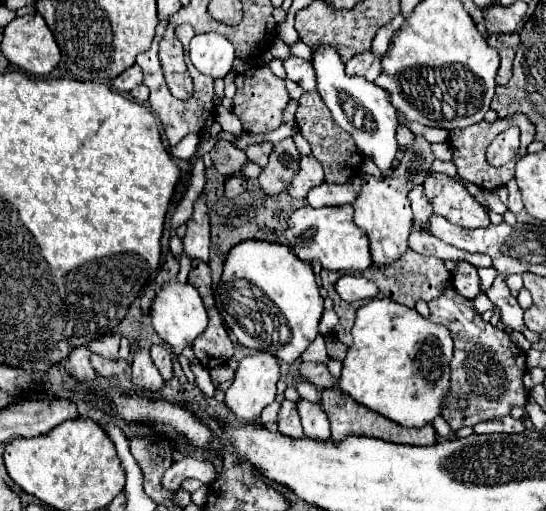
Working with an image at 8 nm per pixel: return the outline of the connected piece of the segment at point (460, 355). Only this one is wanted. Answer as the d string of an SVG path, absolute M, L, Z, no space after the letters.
M453 288L445 290L439 298L429 302L431 316L429 318L439 318L443 326L449 328L455 350L453 350L453 360L451 360L451 400L453 406L457 400L465 400L465 408L451 408L449 404L443 410L443 418L449 422L451 430L457 432L463 426L475 426L477 422L493 420L511 414L513 406L525 408L529 400L529 392L523 386L523 376L527 374L527 356L523 350L519 350L511 338L485 322L481 314L473 308L473 302L459 296Z

